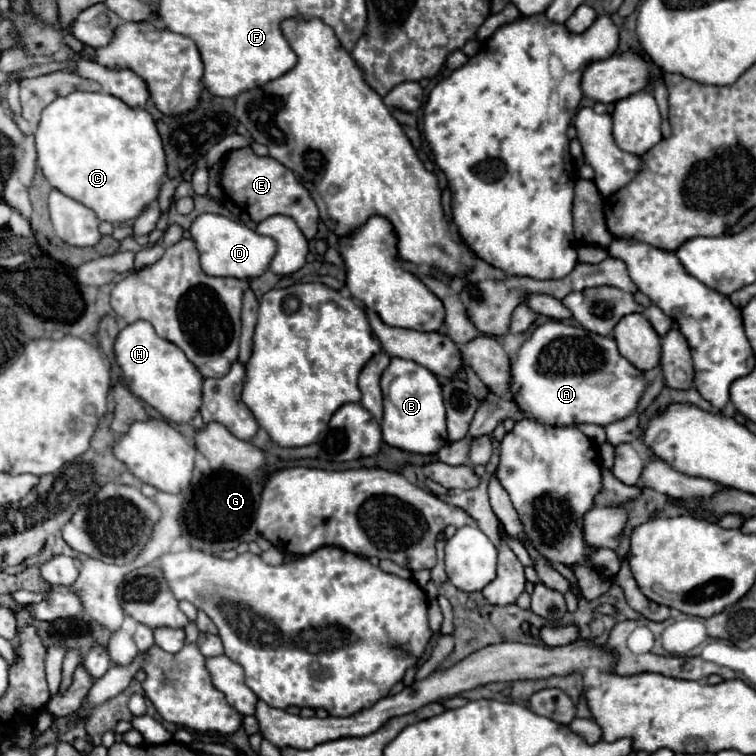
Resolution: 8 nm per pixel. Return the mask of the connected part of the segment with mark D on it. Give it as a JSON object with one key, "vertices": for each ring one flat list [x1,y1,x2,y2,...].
{"vertices":[[201,214,189,228,191,238,201,254,201,266,211,276,231,276,231,278,259,278,271,264,275,256,275,240,257,234,241,222,235,222,221,214]]}

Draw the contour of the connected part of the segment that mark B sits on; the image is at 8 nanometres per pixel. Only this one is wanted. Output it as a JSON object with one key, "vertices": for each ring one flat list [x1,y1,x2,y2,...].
{"vertices":[[391,358,391,364,381,378,383,390,383,440,389,446,417,452,417,454,437,454,447,444,447,426,445,426,445,404,443,390,435,374,417,362]]}

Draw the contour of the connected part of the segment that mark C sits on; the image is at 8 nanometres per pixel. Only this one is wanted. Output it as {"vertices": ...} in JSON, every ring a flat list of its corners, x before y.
{"vertices":[[71,92,51,102,35,132,37,164,47,182,69,198,91,208,99,220,121,224,137,218,151,202,157,200,167,174,163,144,155,120,145,108,131,108,123,100,105,92]]}

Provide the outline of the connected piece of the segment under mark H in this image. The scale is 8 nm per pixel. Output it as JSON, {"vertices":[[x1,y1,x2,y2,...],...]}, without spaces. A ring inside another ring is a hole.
{"vertices":[[149,322,125,326,115,342,117,362,127,378,129,390,153,406,163,418,175,424,187,424,195,418,203,404,203,376,175,344,159,338]]}

